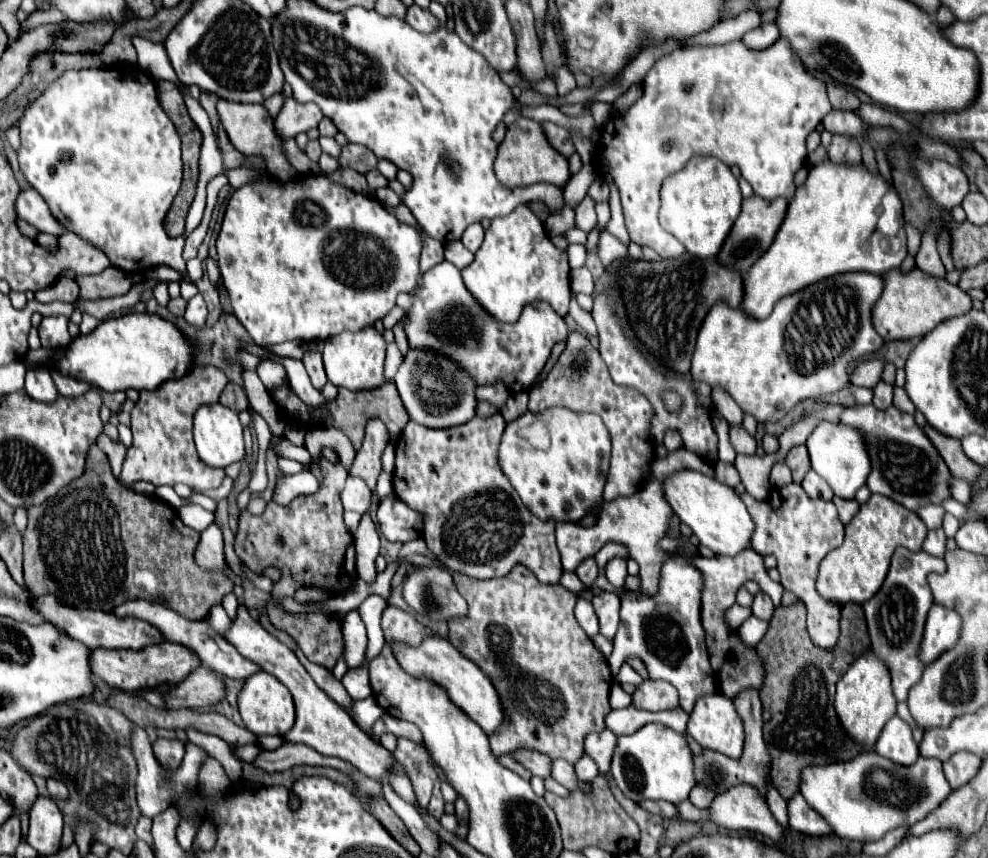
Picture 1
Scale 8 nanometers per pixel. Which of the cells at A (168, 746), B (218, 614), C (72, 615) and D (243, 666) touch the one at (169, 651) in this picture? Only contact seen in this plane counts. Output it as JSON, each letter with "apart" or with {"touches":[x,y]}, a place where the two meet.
{"A":"apart","B":"apart","C":{"touches":[128,649]},"D":{"touches":[187,647]}}

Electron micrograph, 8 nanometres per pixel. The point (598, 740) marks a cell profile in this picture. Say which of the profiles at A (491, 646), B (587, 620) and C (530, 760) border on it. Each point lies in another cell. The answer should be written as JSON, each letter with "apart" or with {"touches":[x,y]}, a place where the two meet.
{"A":{"touches":[589,734]},"B":"apart","C":"apart"}

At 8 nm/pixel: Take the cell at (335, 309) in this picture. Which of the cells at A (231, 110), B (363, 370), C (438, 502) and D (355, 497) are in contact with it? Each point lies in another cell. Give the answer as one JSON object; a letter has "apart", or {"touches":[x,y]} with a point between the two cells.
{"A":{"touches":[280,179]},"B":{"touches":[349,331]},"C":"apart","D":"apart"}

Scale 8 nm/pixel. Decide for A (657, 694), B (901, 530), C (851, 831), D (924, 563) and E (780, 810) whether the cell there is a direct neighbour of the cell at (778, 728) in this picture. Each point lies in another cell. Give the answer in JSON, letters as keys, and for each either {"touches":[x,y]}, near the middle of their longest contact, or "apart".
{"A":"apart","B":{"touches":[852,602]},"C":{"touches":[826,764]},"D":{"touches":[866,626]},"E":{"touches":[777,790]}}

